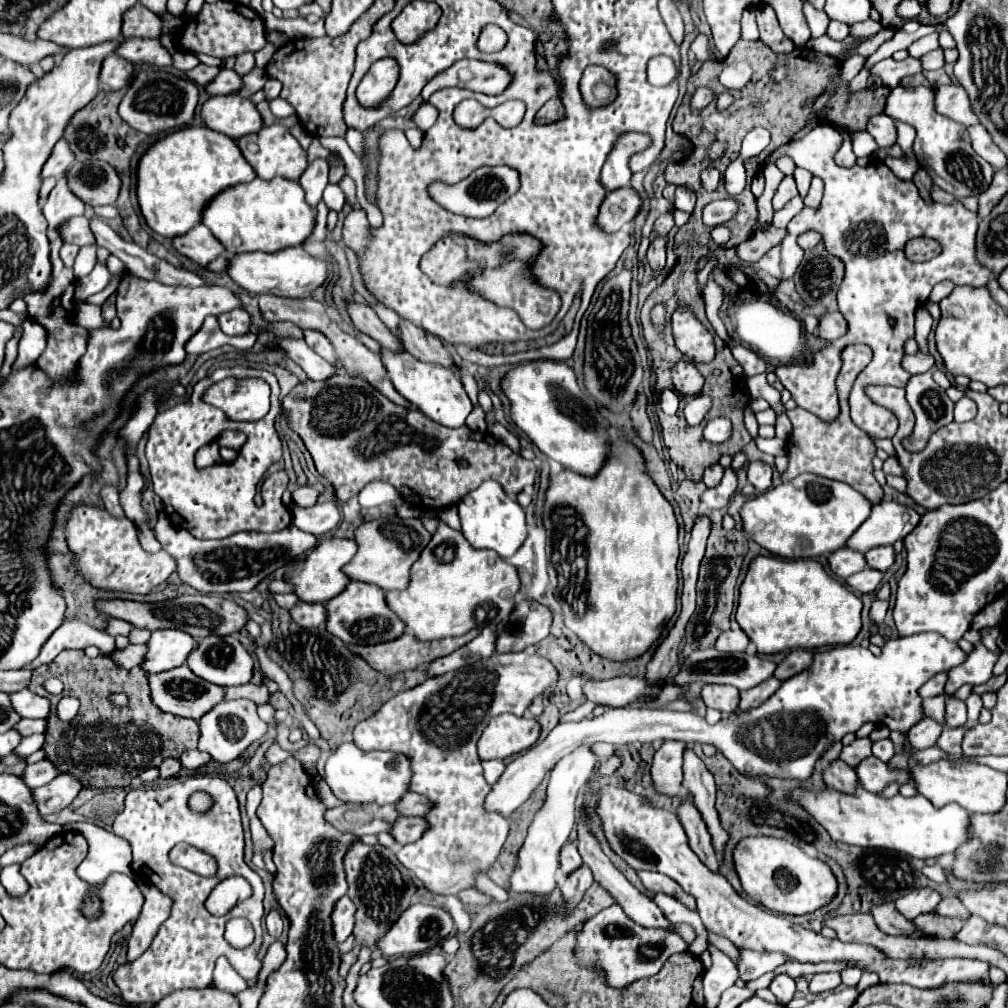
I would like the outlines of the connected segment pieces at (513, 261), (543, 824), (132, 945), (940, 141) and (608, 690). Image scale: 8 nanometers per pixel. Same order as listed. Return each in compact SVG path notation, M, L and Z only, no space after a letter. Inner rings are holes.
M464 233L444 235L422 257L422 271L438 285L466 283L472 293L482 295L498 307L510 307L520 311L520 319L530 329L546 327L560 311L560 295L536 281L532 275L532 263L538 257L542 243L532 235L504 235L498 243L478 243L478 239Z
M584 745L558 761L558 765L550 773L550 783L548 783L548 793L546 801L540 807L540 811L534 815L534 821L528 827L526 841L518 853L518 871L512 873L510 877L510 891L520 891L520 893L550 893L556 887L556 869L558 869L558 853L562 845L568 841L570 831L574 827L576 815L576 795L582 785L590 779L592 771L598 767L596 755L590 753L590 747Z
M142 883L140 889L146 901L128 939L128 961L140 957L150 947L152 939L158 933L158 927L170 915L170 899L162 895L158 887L152 887L150 883Z
M898 85L890 91L884 113L890 115L892 119L904 121L916 129L918 139L922 143L922 163L948 183L946 185L948 193L952 193L956 199L970 197L970 195L978 197L982 191L986 191L986 187L990 187L994 169L988 161L984 161L974 151L966 125L952 121L950 117L944 117L934 109L934 95L936 95L936 89L932 89L932 87Z
M614 677L608 681L584 681L582 685L584 695L588 701L606 705L610 709L626 707L628 703L636 701L642 695L656 693L656 689L650 689L644 681L644 677Z

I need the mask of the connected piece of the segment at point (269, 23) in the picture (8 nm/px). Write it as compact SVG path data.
M264 13L262 15L264 19L264 25L268 31L284 31L290 39L296 39L296 37L324 37L326 31L324 31L324 21L320 19L318 23L310 25L306 19L300 19L300 17L294 17L294 19L288 19L288 17L282 17L282 19L276 19L272 13Z

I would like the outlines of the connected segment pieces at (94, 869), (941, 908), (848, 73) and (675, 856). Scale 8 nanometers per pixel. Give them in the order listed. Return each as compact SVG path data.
M70 823L64 825L63 831L82 833L89 845L86 858L76 872L82 881L92 887L100 887L110 873L120 871L129 876L137 876L132 870L132 849L126 839L100 829L94 823Z
M946 897L946 899L942 899L940 905L936 907L936 913L948 915L948 917L958 915L958 917L962 917L962 919L968 919L968 917L970 917L970 913L966 911L966 907L964 907L964 905L960 903L960 899L956 899L956 897Z
M856 55L856 57L850 57L846 63L842 63L842 79L844 81L852 81L860 73L864 61L866 61L866 57Z
M604 787L600 791L598 815L602 817L606 839L618 857L622 857L634 869L658 871L672 877L678 885L682 885L684 891L688 891L696 899L704 927L708 927L710 933L730 939L738 949L746 947L754 951L782 951L790 959L804 963L846 961L854 963L858 969L862 969L862 973L880 973L892 963L892 959L876 947L842 943L840 939L826 939L814 931L804 929L802 925L792 923L788 917L776 915L772 911L766 911L762 905L742 899L724 875L712 873L698 859L698 855L694 855L694 851L688 847L688 839L678 817L664 809L652 807L636 793L618 787Z

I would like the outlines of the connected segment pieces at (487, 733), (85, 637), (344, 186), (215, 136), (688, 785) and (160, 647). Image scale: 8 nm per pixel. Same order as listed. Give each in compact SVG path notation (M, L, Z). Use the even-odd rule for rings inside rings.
M498 715L490 719L478 739L478 755L486 759L506 759L530 749L540 735L540 725L532 717Z
M72 617L72 619L64 621L62 627L58 627L58 631L54 631L50 635L48 643L42 645L42 651L38 653L38 657L34 661L30 661L30 665L26 669L36 669L40 665L50 663L64 649L84 649L88 645L96 645L102 653L110 653L116 647L114 637L106 635L100 629L90 627L88 623L84 623L78 617Z
M345 175L342 181L340 181L340 183L338 184L338 186L345 193L346 200L350 204L352 209L361 209L361 206L356 197L356 185L354 180L348 175Z
M190 125L162 137L140 157L136 195L146 225L162 237L178 237L200 223L204 205L218 191L254 177L234 139L204 125Z
M686 749L684 753L684 779L682 779L682 789L688 791L694 799L694 805L698 807L706 827L710 829L710 837L714 843L716 853L724 855L724 847L730 839L728 831L720 827L718 811L714 807L716 801L716 785L712 773L706 769L706 765L694 755L692 749Z
M158 629L152 631L146 647L146 659L140 667L148 673L160 673L182 665L196 647L196 641L178 629Z

